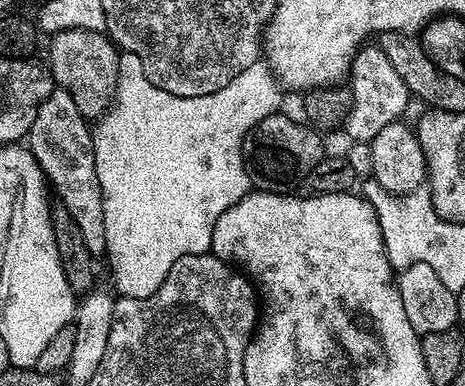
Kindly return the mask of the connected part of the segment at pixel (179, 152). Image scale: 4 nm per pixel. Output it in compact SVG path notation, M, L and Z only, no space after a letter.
M122 81L122 91L116 91L116 97L111 107L95 120L92 127L92 144L94 145L94 161L98 169L98 181L102 189L102 209L106 217L106 233L108 234L108 249L106 259L112 262L112 275L116 278L115 290L126 299L141 299L150 297L161 285L164 279L170 273L170 269L182 257L187 255L202 255L211 252L212 234L214 225L226 209L230 209L239 201L241 197L248 194L252 187L250 177L244 168L244 158L242 157L242 145L244 139L268 115L275 115L281 110L280 98L282 97L282 88L279 83L274 84L274 89L264 89L260 91L260 101L246 101L246 103L214 103L212 111L192 115L192 117L158 117L148 111L148 105L138 107L138 101L132 103L132 81Z

